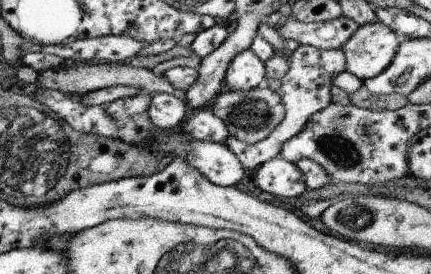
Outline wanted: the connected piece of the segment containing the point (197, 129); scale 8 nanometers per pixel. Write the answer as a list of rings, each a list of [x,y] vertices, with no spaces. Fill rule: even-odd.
[[[199,107],[188,111],[180,129],[192,139],[226,144],[229,136],[224,122],[214,114],[210,107]]]

